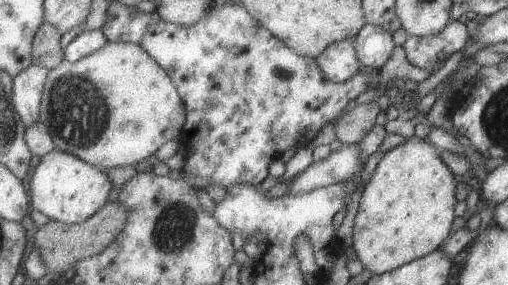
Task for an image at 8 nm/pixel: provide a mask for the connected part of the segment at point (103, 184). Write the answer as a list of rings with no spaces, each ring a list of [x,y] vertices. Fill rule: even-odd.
[[[55,148],[41,158],[28,187],[35,209],[53,221],[75,224],[91,218],[110,202],[113,185],[103,169]]]

